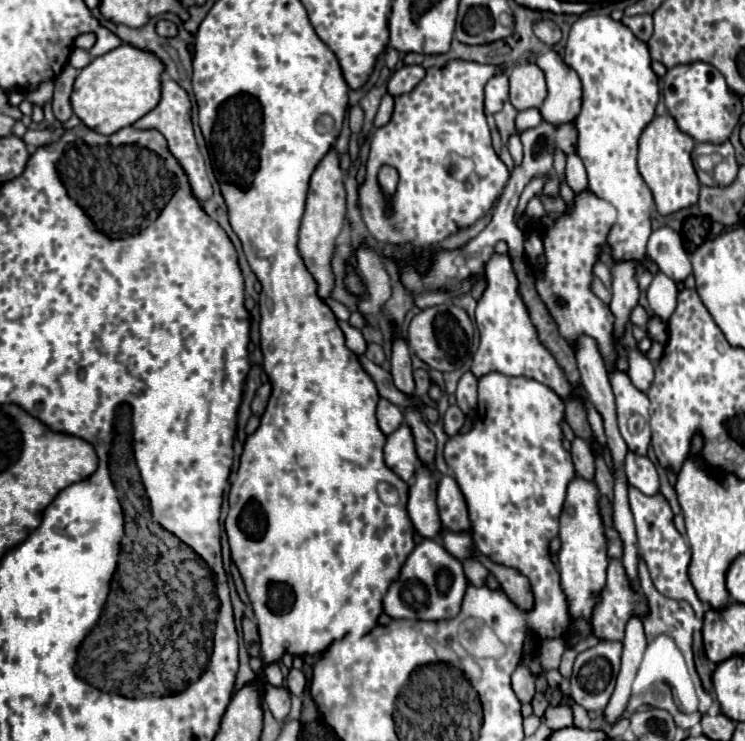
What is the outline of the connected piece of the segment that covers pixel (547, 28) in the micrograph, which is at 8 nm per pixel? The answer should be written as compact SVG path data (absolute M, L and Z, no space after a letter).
M538 21L534 25L534 33L546 45L556 45L562 39L562 31L560 31L560 27L554 21Z

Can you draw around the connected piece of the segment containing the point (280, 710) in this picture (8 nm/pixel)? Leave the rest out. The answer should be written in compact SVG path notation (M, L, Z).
M266 683L264 701L266 701L266 705L272 711L272 715L274 715L276 721L282 723L288 717L288 713L290 713L290 693L284 687L276 689L270 683Z

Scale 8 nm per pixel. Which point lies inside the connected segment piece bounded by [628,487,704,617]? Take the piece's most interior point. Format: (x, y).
(661, 546)

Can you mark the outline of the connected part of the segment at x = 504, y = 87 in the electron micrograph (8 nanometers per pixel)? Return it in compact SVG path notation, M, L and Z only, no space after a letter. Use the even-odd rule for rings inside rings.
M498 73L494 75L486 87L484 87L486 99L484 99L484 107L488 113L496 113L502 109L504 101L508 101L508 77L506 73Z

